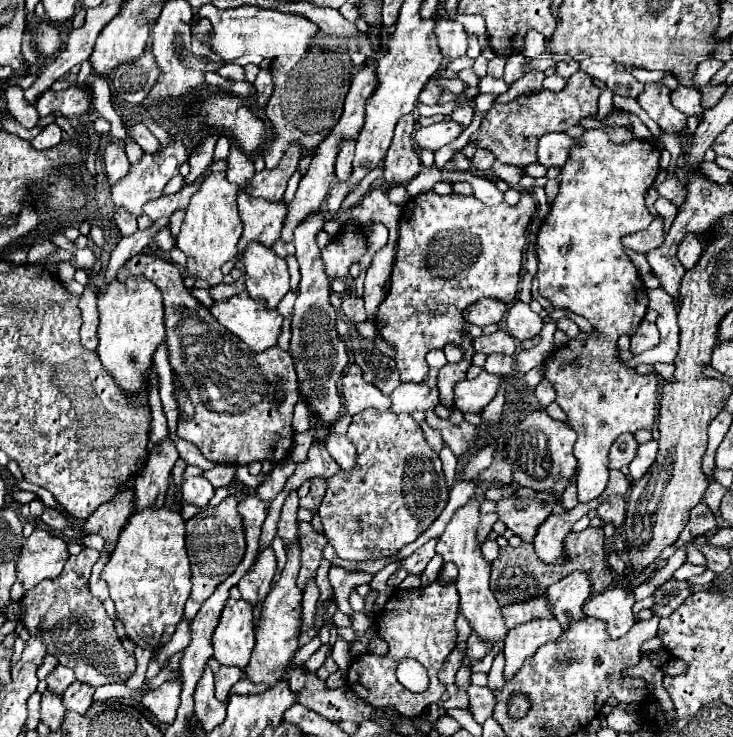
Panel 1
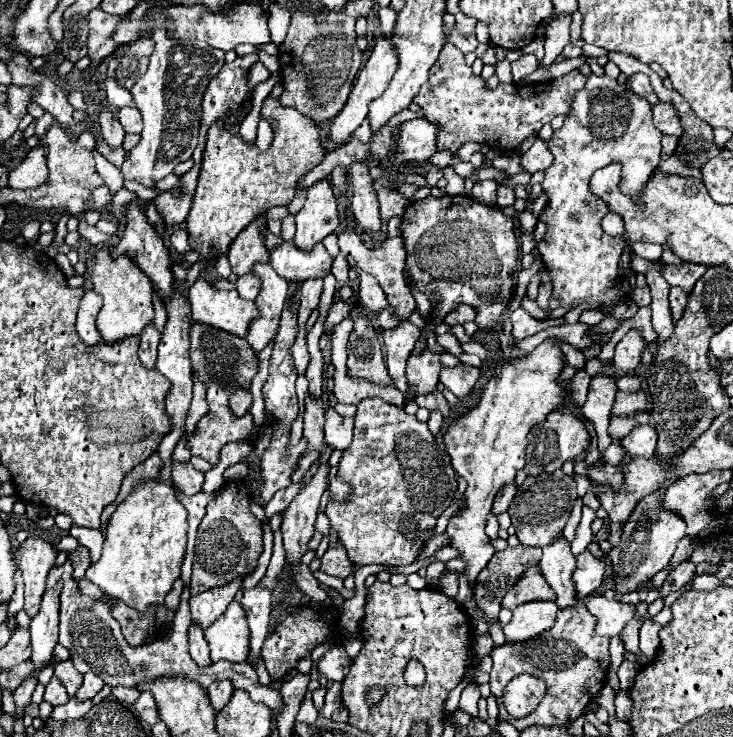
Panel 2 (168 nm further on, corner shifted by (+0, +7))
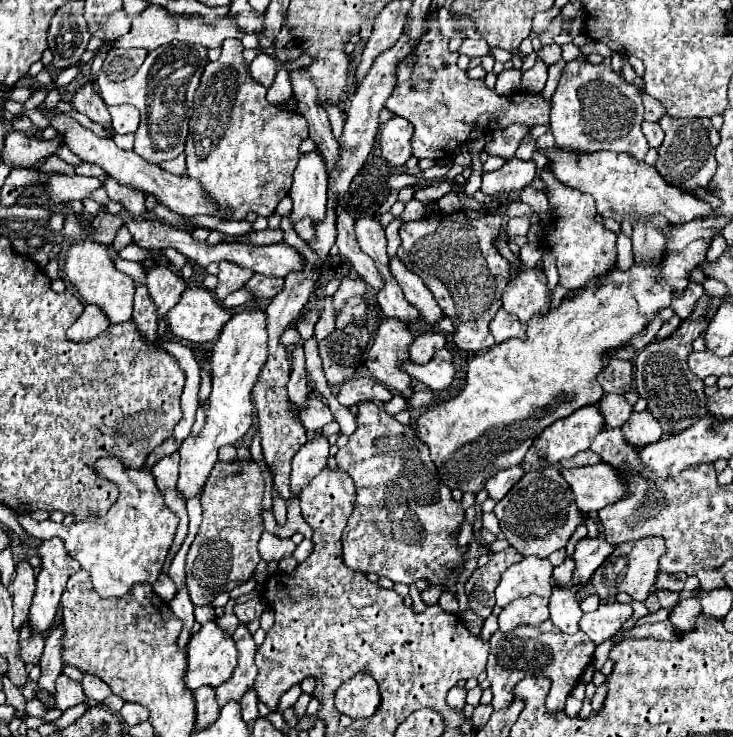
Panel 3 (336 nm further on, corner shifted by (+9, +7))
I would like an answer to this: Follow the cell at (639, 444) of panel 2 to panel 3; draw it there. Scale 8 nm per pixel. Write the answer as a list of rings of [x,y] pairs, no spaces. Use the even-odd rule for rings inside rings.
[[[647,410],[645,412],[633,412],[629,422],[625,422],[621,426],[621,432],[623,432],[625,440],[635,448],[653,444],[663,436],[663,430],[659,428],[659,422]]]

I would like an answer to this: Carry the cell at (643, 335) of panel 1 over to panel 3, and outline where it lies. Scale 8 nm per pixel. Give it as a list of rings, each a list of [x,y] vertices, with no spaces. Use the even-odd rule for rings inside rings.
[[[609,358],[607,366],[599,372],[597,380],[603,388],[603,392],[615,392],[615,394],[625,394],[631,390],[631,374],[633,366],[627,360],[617,360]]]

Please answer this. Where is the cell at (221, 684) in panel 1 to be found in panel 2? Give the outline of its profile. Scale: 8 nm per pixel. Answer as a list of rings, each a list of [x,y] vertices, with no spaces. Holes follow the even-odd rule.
[[[222,680],[222,682],[210,684],[210,686],[206,688],[206,692],[208,692],[208,698],[210,698],[210,702],[212,702],[214,710],[216,710],[216,712],[220,712],[220,710],[228,704],[228,700],[232,698],[234,688],[232,688],[232,684],[230,684],[228,680]]]

